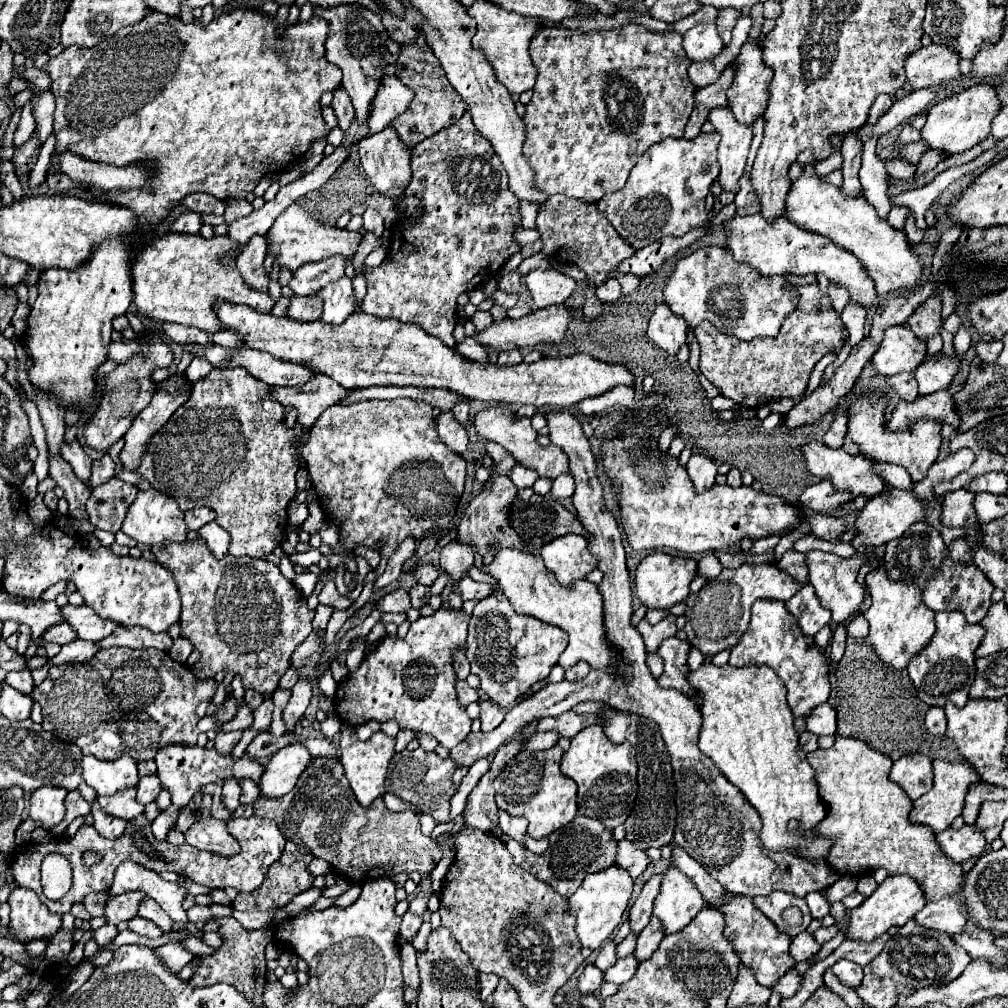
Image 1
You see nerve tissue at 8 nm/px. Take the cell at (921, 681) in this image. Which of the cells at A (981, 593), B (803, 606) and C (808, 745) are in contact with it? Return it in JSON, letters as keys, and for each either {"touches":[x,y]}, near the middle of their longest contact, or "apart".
{"A":{"touches":[961,613]},"B":"apart","C":"apart"}

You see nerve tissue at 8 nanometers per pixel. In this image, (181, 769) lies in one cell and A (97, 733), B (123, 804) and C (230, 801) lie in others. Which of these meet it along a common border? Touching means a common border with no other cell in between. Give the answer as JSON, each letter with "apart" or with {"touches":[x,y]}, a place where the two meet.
{"A":{"touches":[172,745]},"B":"apart","C":{"touches":[228,778]}}

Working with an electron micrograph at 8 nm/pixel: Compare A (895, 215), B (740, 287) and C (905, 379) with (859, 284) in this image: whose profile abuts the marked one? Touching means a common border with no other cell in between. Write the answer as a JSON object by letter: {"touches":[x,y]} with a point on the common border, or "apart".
{"A":"apart","B":{"touches":[751,266]},"C":"apart"}

